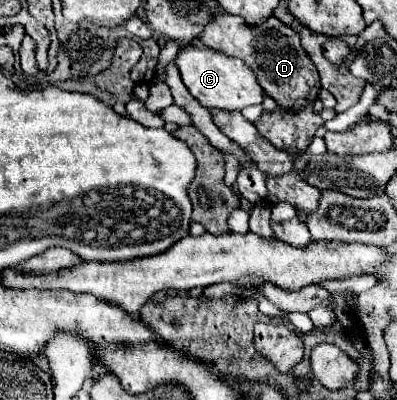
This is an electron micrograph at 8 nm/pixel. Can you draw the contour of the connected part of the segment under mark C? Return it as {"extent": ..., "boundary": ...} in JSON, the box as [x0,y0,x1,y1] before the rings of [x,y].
{"extent":[176,44,262,110],"boundary":[[[186,44],[180,48],[176,56],[176,66],[182,74],[182,82],[190,90],[190,94],[206,108],[224,108],[224,110],[242,110],[250,104],[262,102],[262,88],[256,82],[254,72],[242,64],[242,60],[224,56],[222,52],[216,52],[212,48],[200,48],[196,44]]]}

